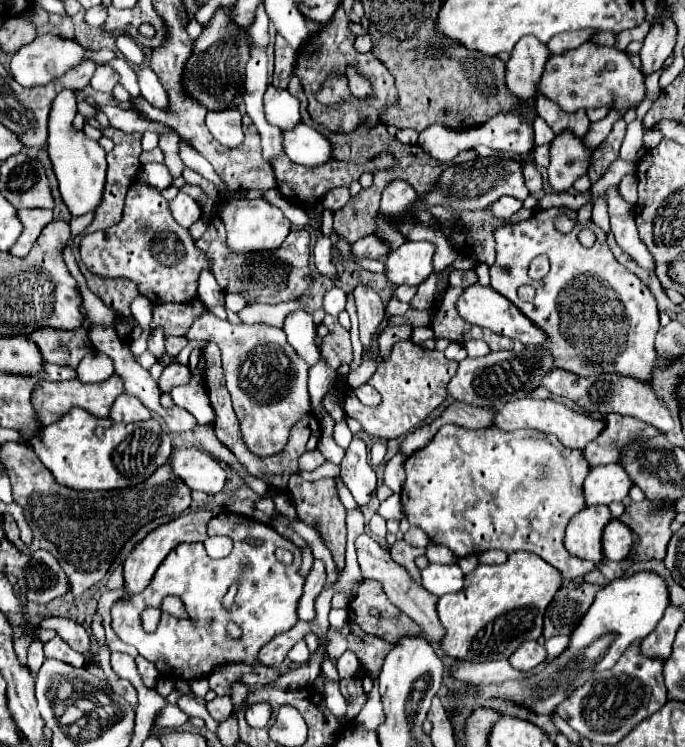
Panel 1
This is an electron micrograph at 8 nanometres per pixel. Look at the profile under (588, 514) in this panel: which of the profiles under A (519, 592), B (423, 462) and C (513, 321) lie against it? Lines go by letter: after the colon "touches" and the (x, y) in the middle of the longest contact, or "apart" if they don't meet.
A: apart
B: touches (568, 549)
C: apart

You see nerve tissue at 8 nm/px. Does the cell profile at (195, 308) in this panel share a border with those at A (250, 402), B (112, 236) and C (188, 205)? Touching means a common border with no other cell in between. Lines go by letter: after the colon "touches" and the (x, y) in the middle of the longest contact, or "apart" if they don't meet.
A: touches (195, 319)
B: touches (173, 302)
C: apart

